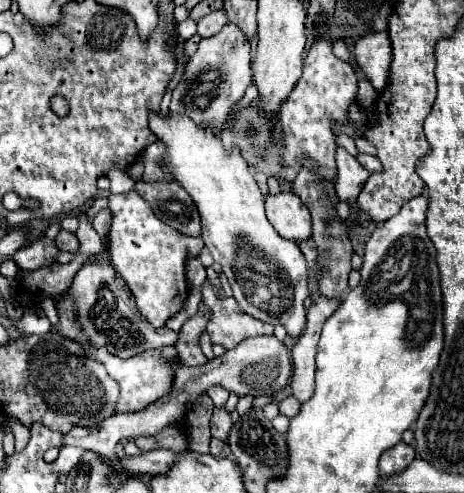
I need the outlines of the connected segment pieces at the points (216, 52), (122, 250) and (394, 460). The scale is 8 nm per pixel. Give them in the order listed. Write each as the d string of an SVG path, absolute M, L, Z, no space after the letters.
M227 23L221 33L205 37L199 43L197 53L189 59L183 79L173 89L171 115L187 115L201 127L211 127L215 133L223 127L233 105L245 95L245 89L251 85L251 55L247 37Z
M135 191L109 195L109 209L113 225L109 231L109 255L119 277L127 281L135 303L147 321L163 327L169 317L183 309L189 287L185 281L185 261L189 255L199 255L203 249L201 237L185 237L173 227L165 225L151 209L151 205Z
M399 443L391 449L387 449L383 455L381 455L381 461L379 461L379 473L383 477L391 477L391 475L397 475L401 471L405 471L409 467L409 463L417 457L415 449L407 443Z

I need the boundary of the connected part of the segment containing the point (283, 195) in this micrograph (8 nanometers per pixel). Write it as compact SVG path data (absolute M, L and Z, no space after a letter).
M281 191L277 195L267 195L265 209L267 219L279 235L293 241L301 241L311 235L311 215L295 193Z

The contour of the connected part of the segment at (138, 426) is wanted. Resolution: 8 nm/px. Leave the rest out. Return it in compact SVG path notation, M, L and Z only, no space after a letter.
M255 337L255 339L241 341L237 347L233 347L225 355L215 357L201 367L173 365L173 369L175 369L175 379L173 379L171 393L167 393L165 397L161 397L159 401L151 403L149 407L145 407L141 411L115 413L113 417L101 421L93 429L73 427L69 433L63 435L63 445L91 449L91 451L97 451L101 455L115 459L117 457L115 445L121 437L155 436L159 435L165 427L169 427L173 423L181 423L187 417L187 413L191 411L193 401L199 395L207 393L213 385L219 385L219 387L227 389L229 393L235 393L237 397L245 397L245 395L261 397L261 395L271 395L275 391L281 391L291 377L291 357L289 357L289 349L275 337Z

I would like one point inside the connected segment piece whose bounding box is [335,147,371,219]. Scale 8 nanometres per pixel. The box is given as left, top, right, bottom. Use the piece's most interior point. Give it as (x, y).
(350, 175)

